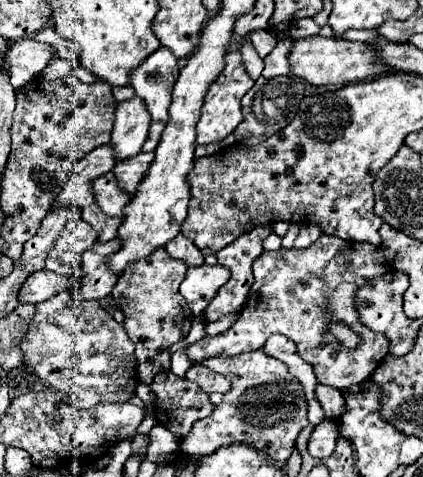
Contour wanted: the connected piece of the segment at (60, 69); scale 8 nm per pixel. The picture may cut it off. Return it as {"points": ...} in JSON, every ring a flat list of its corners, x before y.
{"points":[[54,57,40,75,46,81,54,81,54,79,60,79,60,77,76,77,80,81,100,81,98,77,88,73,80,63,70,63,70,61,60,59,60,57]]}

